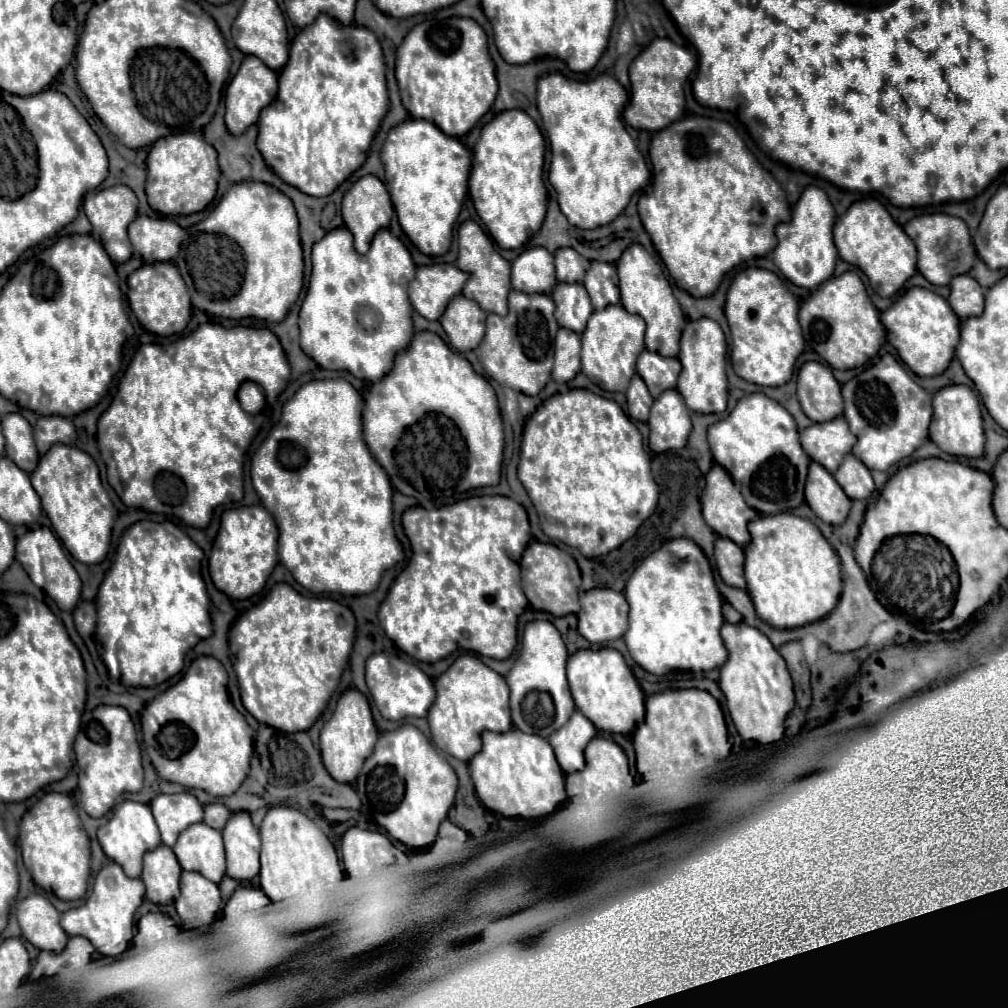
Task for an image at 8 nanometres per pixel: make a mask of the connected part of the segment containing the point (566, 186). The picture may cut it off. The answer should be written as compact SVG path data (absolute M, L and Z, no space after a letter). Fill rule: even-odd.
M605 73L581 83L563 75L547 75L537 81L537 107L551 143L549 183L557 191L559 207L569 223L581 229L595 229L617 219L631 195L643 189L651 177L645 157L621 121L625 103L625 89Z

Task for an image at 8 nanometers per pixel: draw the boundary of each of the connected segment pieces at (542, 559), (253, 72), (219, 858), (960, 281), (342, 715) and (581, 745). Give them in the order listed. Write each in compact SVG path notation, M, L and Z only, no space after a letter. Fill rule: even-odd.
M531 541L521 559L521 581L523 593L537 611L547 611L555 617L563 617L569 613L579 613L579 587L581 572L572 556L553 543Z
M245 57L237 75L233 77L233 81L229 83L227 91L225 91L225 123L231 135L241 135L249 125L255 125L259 119L259 113L263 107L269 107L271 101L277 95L277 73L273 69L269 69L263 61L259 61L257 57Z
M195 823L187 827L177 843L173 845L175 857L185 871L201 873L203 877L219 883L225 875L225 849L221 833L207 827L205 823Z
M959 275L951 281L951 295L947 301L961 321L983 313L983 289L969 275Z
M347 689L335 707L333 717L325 723L321 729L319 737L319 749L321 749L321 759L329 775L339 781L339 783L353 783L365 763L365 759L371 755L375 741L377 741L377 727L371 717L369 703L363 693L357 689Z
M575 711L567 721L567 725L563 725L559 731L555 731L549 737L549 743L555 749L557 761L565 773L583 769L585 765L583 751L587 743L595 737L595 733L597 733L595 725L581 711Z

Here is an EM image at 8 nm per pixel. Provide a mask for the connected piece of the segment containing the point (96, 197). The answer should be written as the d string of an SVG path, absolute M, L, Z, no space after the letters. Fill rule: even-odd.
M115 185L97 193L87 193L83 201L85 215L93 225L93 237L103 243L113 263L125 263L131 257L131 241L127 239L127 227L137 217L137 197L127 185Z

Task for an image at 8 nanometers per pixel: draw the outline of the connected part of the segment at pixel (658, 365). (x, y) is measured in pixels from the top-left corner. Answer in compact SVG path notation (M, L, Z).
M645 349L637 361L637 373L647 383L651 395L659 397L663 391L673 389L677 385L681 363L675 357L663 357Z

